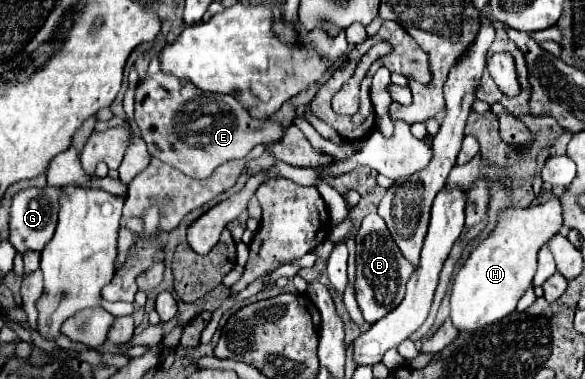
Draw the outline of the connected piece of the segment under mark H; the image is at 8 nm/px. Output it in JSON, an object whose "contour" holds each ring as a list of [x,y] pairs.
{"contour":[[[555,197],[531,207],[505,207],[495,229],[469,253],[453,281],[451,319],[457,329],[475,331],[513,313],[517,301],[531,287],[539,249],[563,227],[563,207]]]}

